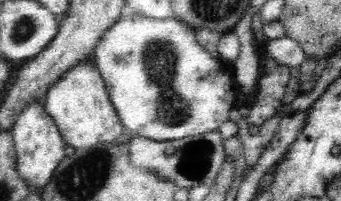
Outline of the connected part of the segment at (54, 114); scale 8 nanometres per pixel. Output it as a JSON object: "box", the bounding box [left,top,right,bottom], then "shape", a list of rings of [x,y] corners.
{"box":[43,62,125,149],"shape":[[[78,62],[50,84],[43,105],[59,128],[65,144],[75,149],[114,142],[125,131],[99,69],[90,62]]]}

